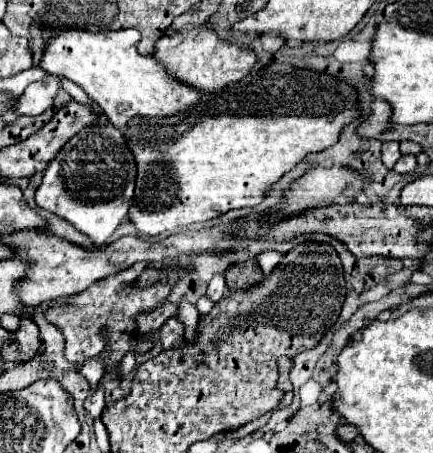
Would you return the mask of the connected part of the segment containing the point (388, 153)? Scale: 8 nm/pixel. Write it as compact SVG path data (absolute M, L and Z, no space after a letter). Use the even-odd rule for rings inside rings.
M384 142L382 144L382 162L386 168L394 168L394 164L400 156L402 154L398 150L398 142Z

